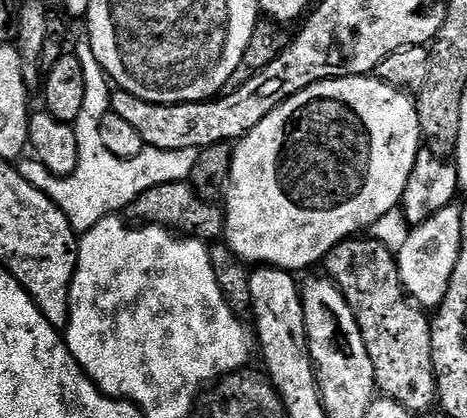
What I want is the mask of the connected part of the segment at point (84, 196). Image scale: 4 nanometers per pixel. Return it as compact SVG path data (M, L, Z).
M80 39L74 46L74 52L78 63L82 63L82 75L86 79L86 103L82 103L80 117L74 122L80 156L78 167L68 177L55 177L35 159L21 160L18 168L34 188L45 193L64 212L72 230L82 235L93 229L103 217L127 210L142 191L150 191L150 187L171 181L188 181L194 171L197 150L166 151L146 147L128 161L118 159L118 155L110 155L102 143L100 130L102 119L110 111L110 78L98 59L94 59L94 51L87 39Z

